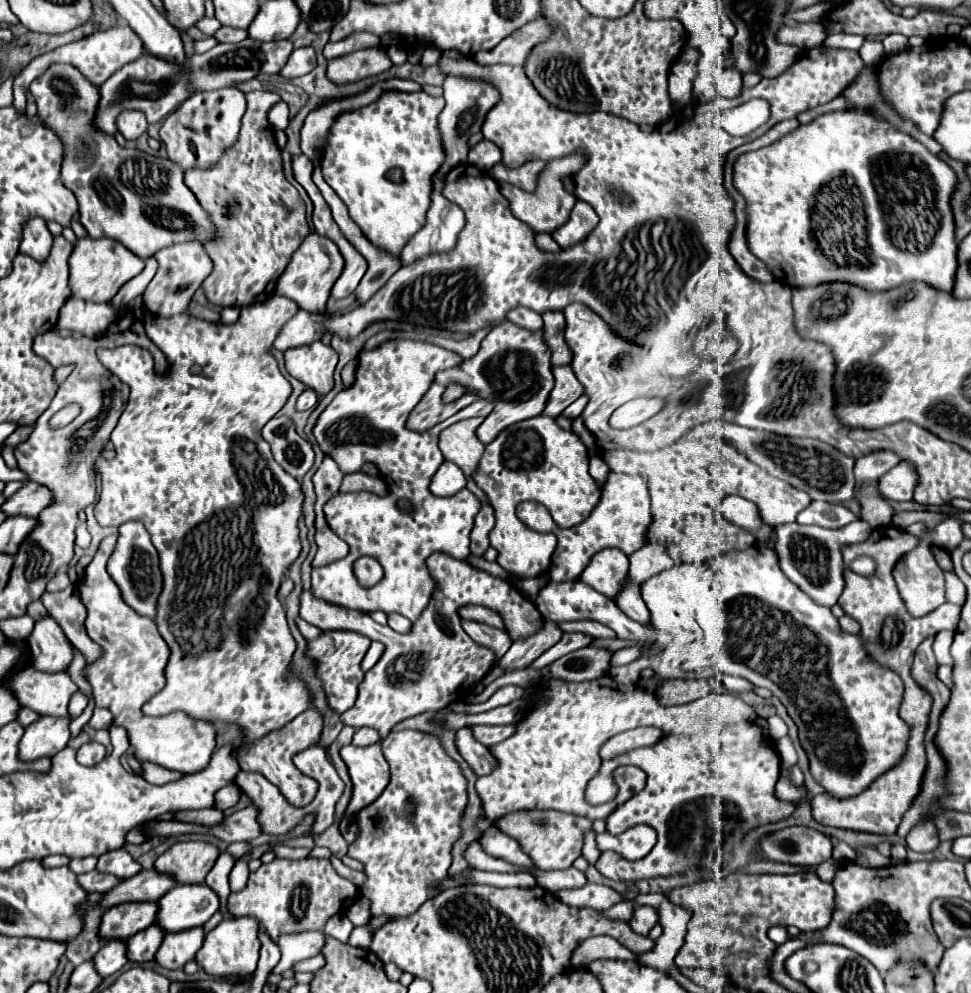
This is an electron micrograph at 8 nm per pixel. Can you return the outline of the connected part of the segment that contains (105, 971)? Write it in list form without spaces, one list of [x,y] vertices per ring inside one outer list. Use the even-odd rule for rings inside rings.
[[[111,939],[93,959],[95,969],[101,977],[109,977],[117,973],[129,959],[125,957],[125,941],[121,939]]]

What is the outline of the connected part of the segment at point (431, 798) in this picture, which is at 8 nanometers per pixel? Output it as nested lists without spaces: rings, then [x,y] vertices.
[[[415,729],[393,731],[381,747],[393,767],[391,783],[379,801],[355,815],[359,833],[347,855],[363,863],[367,879],[359,893],[371,901],[371,913],[407,917],[429,899],[429,885],[447,877],[451,849],[461,837],[461,817],[469,801],[467,779],[435,735]]]

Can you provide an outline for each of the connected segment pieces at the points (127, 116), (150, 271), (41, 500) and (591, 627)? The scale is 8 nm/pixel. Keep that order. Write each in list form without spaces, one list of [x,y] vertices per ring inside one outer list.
[[[125,111],[125,113],[121,113],[119,119],[117,119],[117,125],[119,125],[119,133],[127,141],[139,139],[147,131],[147,121],[145,121],[145,115],[141,111]]]
[[[147,259],[147,261],[145,261],[145,269],[143,269],[137,277],[133,277],[131,281],[127,281],[127,283],[119,289],[119,293],[115,295],[117,307],[129,305],[137,295],[141,295],[141,293],[145,291],[145,287],[149,285],[149,281],[153,279],[155,271],[157,271],[157,261],[155,261],[155,259]]]
[[[35,481],[23,483],[23,487],[5,501],[1,507],[3,513],[11,515],[25,515],[25,517],[39,517],[43,509],[53,505],[53,493],[45,489],[43,485],[37,485]]]
[[[567,621],[567,623],[561,623],[561,629],[563,631],[579,631],[579,633],[585,633],[585,635],[599,637],[599,639],[615,637],[613,629],[609,629],[607,625],[601,625],[597,621]]]

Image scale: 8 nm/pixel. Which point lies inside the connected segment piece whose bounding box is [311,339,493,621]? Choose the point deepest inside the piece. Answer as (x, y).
(366, 422)

